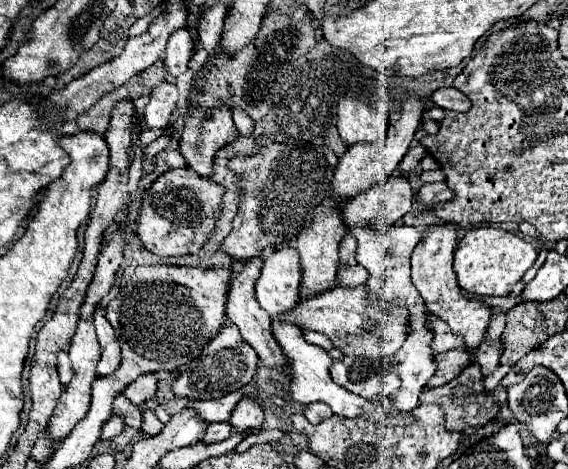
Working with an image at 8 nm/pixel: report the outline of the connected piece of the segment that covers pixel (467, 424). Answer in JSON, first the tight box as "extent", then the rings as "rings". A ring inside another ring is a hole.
{"extent":[419,363,499,435],"rings":[[[471,363],[455,381],[443,385],[443,387],[425,389],[423,397],[419,397],[419,399],[421,399],[421,403],[437,403],[437,405],[441,405],[441,409],[447,413],[447,429],[457,431],[457,433],[465,433],[465,435],[471,435],[479,427],[491,423],[499,413],[499,403],[491,393],[485,391],[481,369],[475,363]]]}

